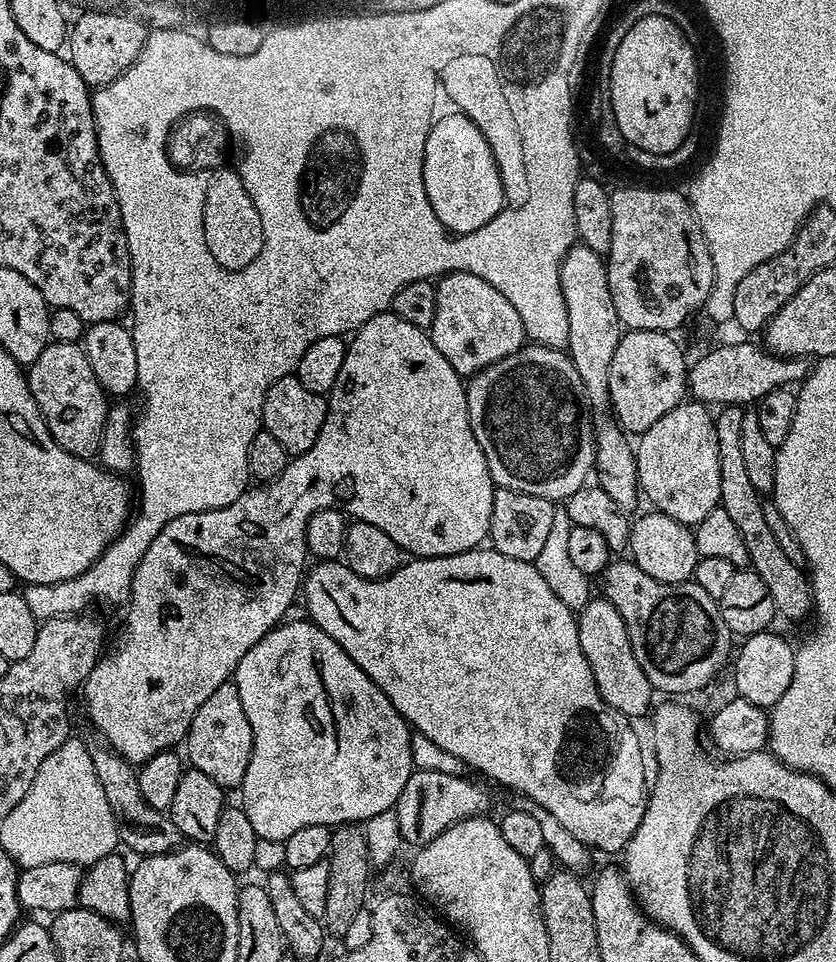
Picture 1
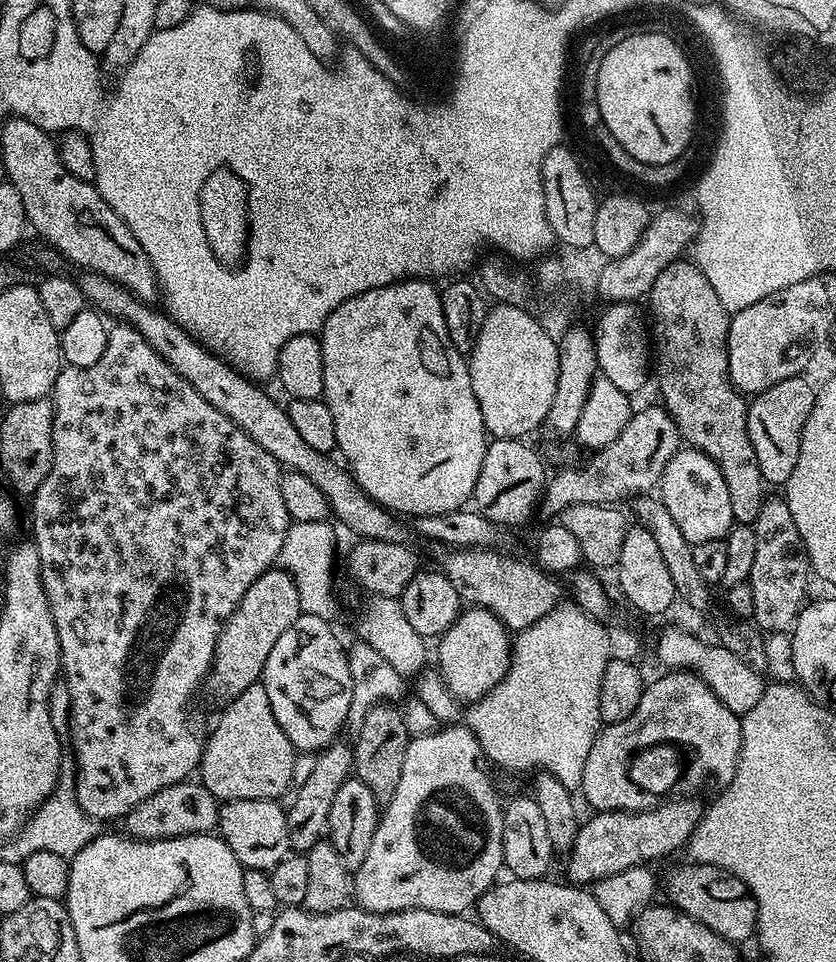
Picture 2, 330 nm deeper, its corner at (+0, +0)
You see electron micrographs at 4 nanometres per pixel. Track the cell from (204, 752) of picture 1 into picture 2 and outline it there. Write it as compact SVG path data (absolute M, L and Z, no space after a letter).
M257 682L246 686L246 690L242 690L242 694L238 694L233 700L227 701L223 705L224 713L216 720L216 725L212 728L212 733L207 733L204 741L204 753L200 759L200 766L198 769L198 780L206 786L206 790L210 790L210 794L216 796L217 801L223 802L226 800L274 800L279 801L280 795L283 794L287 788L293 787L292 775L294 774L294 762L296 761L298 752L292 747L290 738L286 738L286 730L282 730L282 726L278 726L278 718L274 718L274 710L270 710L270 694L266 694L263 683Z

